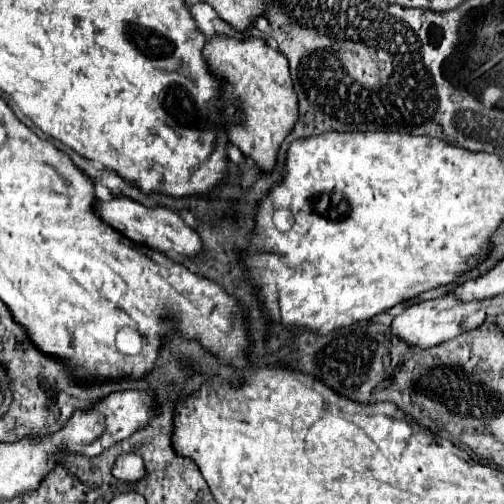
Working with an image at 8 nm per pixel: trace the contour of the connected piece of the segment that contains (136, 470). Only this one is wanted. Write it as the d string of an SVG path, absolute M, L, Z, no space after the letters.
M124 453L116 459L112 475L122 481L140 481L146 475L146 467L140 455L136 453Z

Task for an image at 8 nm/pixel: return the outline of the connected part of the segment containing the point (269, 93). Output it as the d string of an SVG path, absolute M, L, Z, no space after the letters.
M216 35L212 41L206 41L204 57L212 73L224 79L224 103L234 99L244 111L242 125L228 125L230 141L240 147L240 151L254 159L262 171L272 171L284 137L294 129L298 121L298 97L292 87L292 77L288 71L288 61L284 55L268 47L260 39L230 39Z

